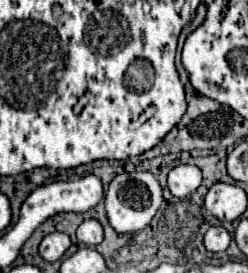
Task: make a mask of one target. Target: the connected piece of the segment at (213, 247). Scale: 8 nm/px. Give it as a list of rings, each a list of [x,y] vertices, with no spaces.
[[[222,225],[210,227],[210,229],[206,231],[206,235],[204,235],[204,247],[206,247],[208,251],[212,251],[212,253],[222,253],[222,251],[226,251],[228,243],[230,243],[230,235],[228,235],[228,231],[226,231]]]

